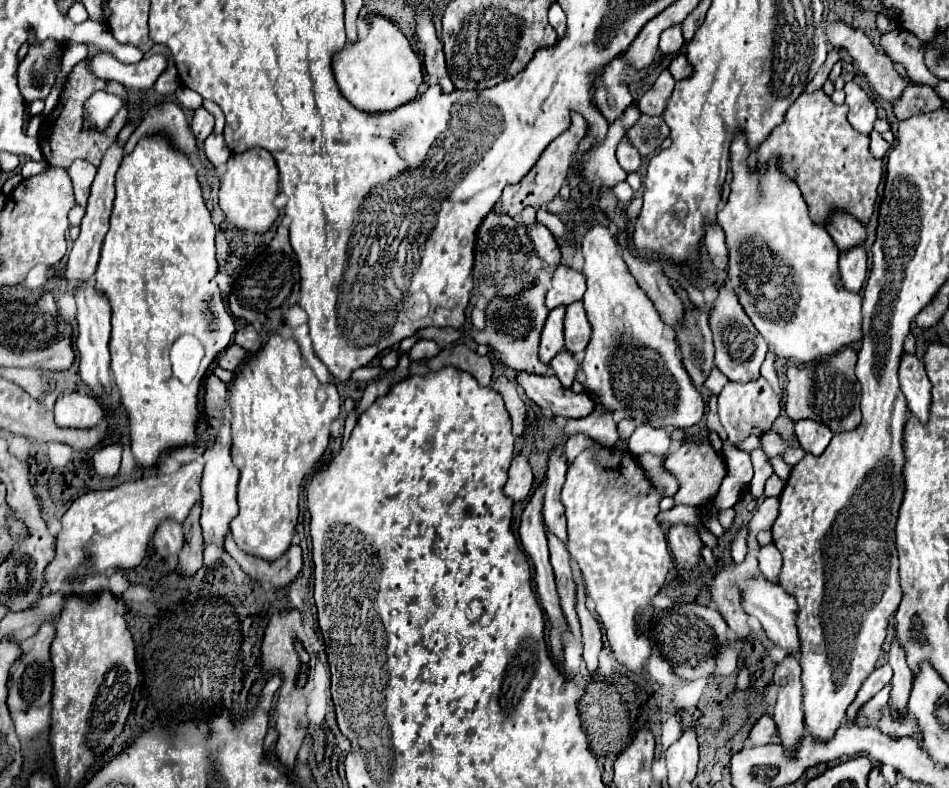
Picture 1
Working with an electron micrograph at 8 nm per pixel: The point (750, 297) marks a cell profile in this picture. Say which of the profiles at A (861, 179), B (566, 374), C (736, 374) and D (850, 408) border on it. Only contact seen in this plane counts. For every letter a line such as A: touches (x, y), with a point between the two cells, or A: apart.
A: touches (796, 184)
B: apart
C: touches (752, 323)
D: touches (830, 355)

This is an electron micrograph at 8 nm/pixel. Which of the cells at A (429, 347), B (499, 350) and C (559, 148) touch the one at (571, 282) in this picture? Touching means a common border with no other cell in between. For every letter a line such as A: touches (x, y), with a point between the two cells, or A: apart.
A: apart
B: touches (545, 302)
C: apart

